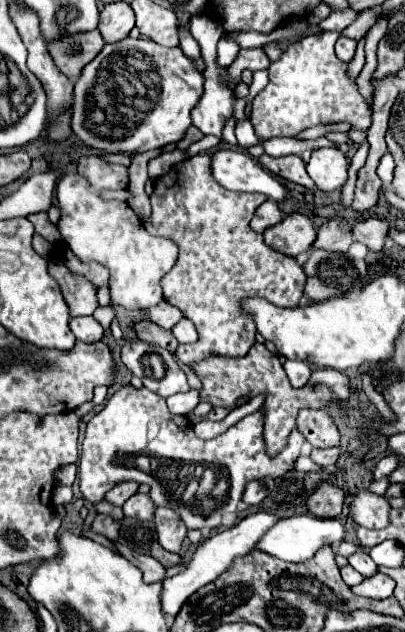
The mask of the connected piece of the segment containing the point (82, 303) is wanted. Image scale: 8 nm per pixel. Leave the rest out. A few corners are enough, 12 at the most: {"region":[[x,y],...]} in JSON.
{"region":[[60,260],[48,268],[62,290],[70,316],[94,314],[92,284]]}

